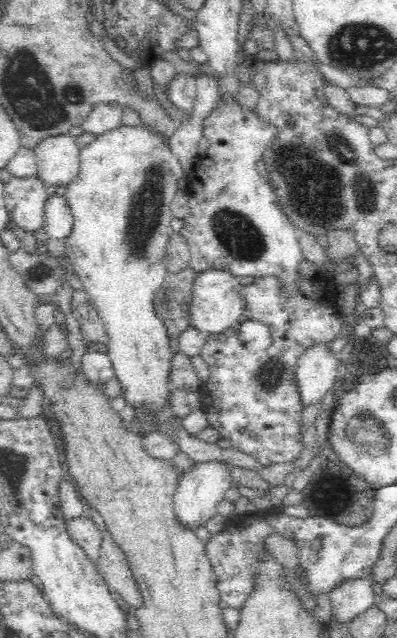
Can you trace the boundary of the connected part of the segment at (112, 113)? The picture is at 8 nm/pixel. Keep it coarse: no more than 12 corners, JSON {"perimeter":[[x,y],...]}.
{"perimeter":[[116,101],[95,106],[81,128],[104,136],[123,126],[126,107]]}

